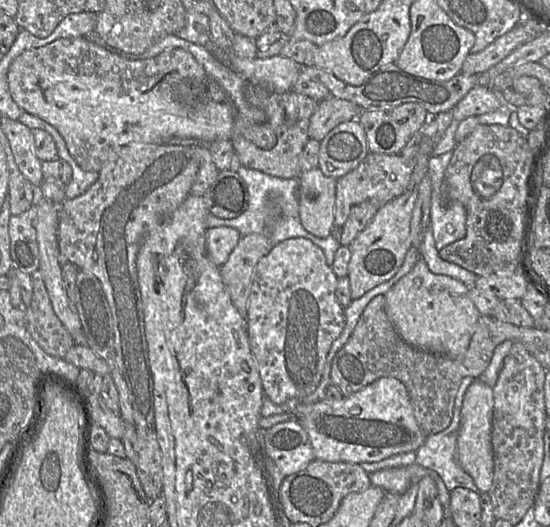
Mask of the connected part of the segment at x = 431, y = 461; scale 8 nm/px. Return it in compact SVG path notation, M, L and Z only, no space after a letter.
M465 377L461 381L450 425L439 433L427 436L416 451L416 463L437 473L450 492L455 488L462 487L480 493L471 476L461 468L456 459L464 394L474 379Z

